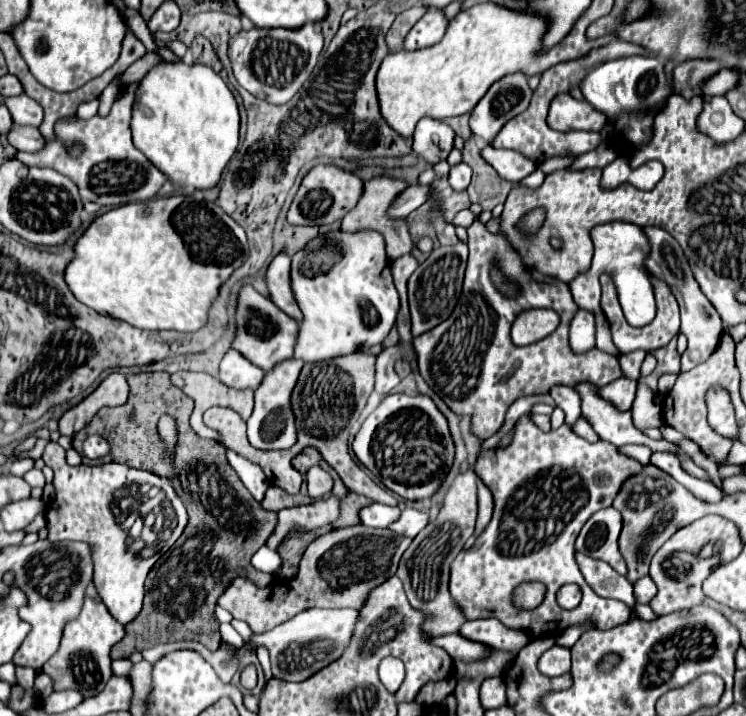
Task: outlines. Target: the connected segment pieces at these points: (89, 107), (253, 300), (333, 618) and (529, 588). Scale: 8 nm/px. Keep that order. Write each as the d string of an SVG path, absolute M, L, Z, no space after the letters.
M94 99L90 102L83 103L78 107L76 115L84 120L90 119L91 117L97 114L98 107L98 99Z
M252 285L240 287L238 305L236 305L236 337L232 341L232 349L236 349L242 357L252 361L260 369L270 371L276 363L290 359L294 355L296 335L298 335L296 319L288 317L268 297L260 295Z
M306 609L304 613L298 613L290 621L284 621L270 631L254 633L244 643L244 649L256 651L258 647L266 647L270 653L274 677L298 683L312 677L316 671L330 665L344 653L356 621L356 609Z
M534 581L522 583L520 587L514 589L512 601L514 601L514 605L516 605L518 609L522 609L522 611L524 611L524 609L536 609L536 607L542 603L545 591L545 586L542 583L534 583Z

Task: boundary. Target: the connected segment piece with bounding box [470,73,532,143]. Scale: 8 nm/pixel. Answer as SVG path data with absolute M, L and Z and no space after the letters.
M522 73L500 79L488 93L478 101L470 115L470 129L484 143L492 143L502 125L512 117L520 115L532 97L528 77Z

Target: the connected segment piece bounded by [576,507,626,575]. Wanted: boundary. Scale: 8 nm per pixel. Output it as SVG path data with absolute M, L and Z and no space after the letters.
M606 507L594 513L582 527L576 539L576 551L602 559L612 565L620 575L626 575L626 561L618 551L618 535L622 529L622 517L616 509Z

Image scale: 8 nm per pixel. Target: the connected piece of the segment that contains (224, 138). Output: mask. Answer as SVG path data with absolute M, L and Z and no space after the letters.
M160 61L138 83L136 103L132 107L132 139L134 145L174 183L186 183L194 189L210 189L220 181L222 169L238 147L238 105L226 83L202 63L186 65L182 61Z

